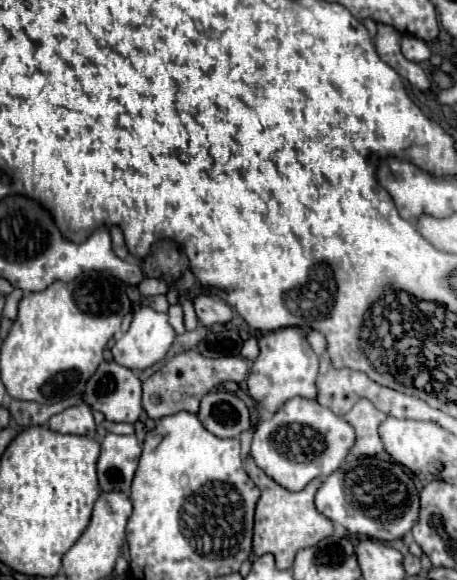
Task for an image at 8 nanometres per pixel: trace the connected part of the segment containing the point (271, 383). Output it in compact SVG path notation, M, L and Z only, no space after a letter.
M284 327L266 333L258 339L260 355L248 375L248 393L256 403L260 403L270 413L276 413L288 399L300 395L306 399L316 399L316 375L318 375L318 355L306 341L306 333L298 327Z

